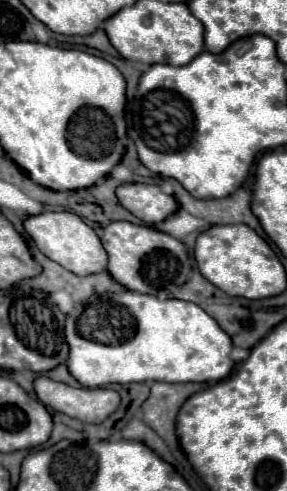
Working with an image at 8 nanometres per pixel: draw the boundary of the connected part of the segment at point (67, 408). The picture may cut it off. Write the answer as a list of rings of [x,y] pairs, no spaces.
[[[38,377],[34,381],[38,399],[68,417],[80,419],[82,423],[102,423],[120,405],[120,395],[112,389],[84,389],[70,387],[66,383],[56,383],[48,377]]]

